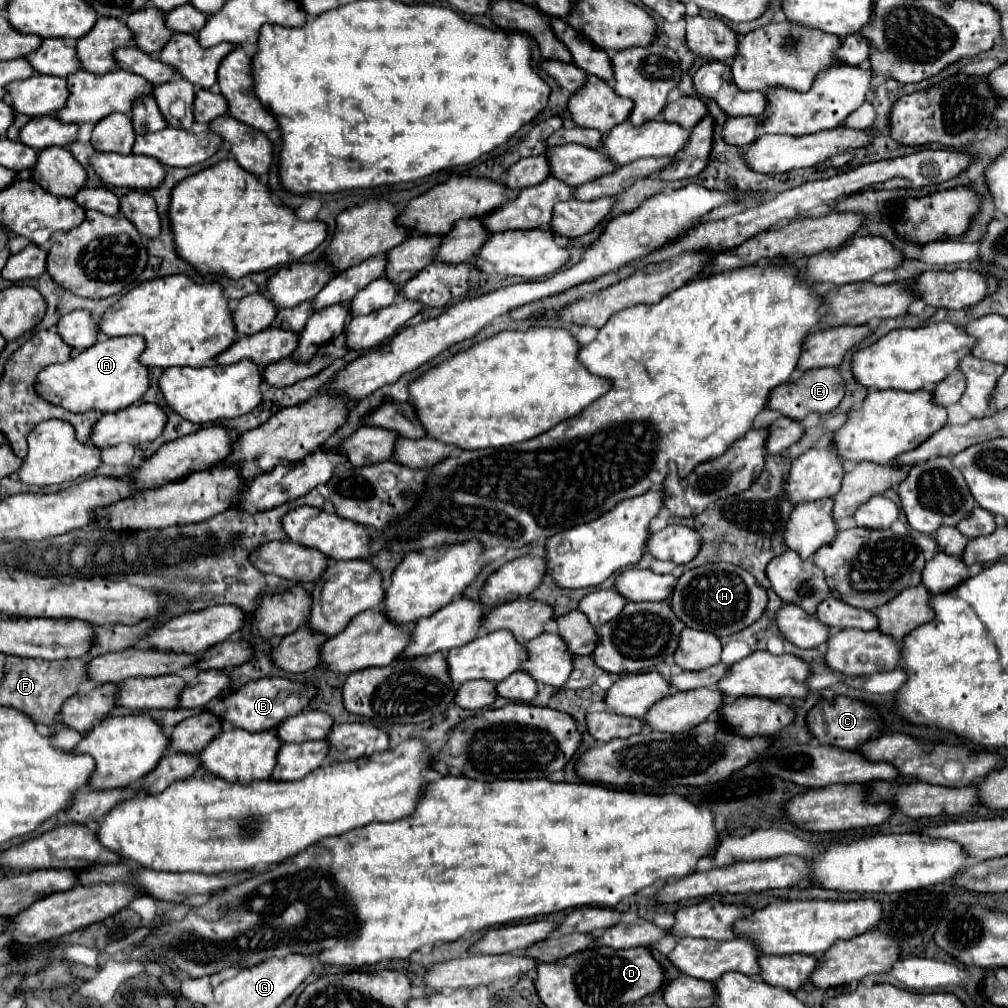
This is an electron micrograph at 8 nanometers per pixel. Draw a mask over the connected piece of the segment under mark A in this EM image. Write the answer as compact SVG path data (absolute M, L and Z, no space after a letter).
M105 338L65 364L47 366L37 378L37 388L49 402L61 404L71 412L91 408L97 412L117 412L139 402L149 388L149 370L139 362L139 354L143 354L143 338Z

